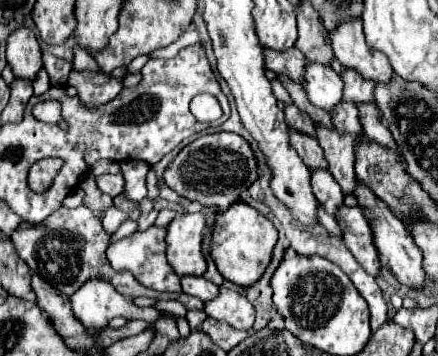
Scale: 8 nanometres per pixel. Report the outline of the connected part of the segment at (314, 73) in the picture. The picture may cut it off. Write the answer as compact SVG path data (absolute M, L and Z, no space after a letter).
M306 63L304 87L310 101L328 113L332 113L342 99L342 79L332 67L324 67L322 63Z

